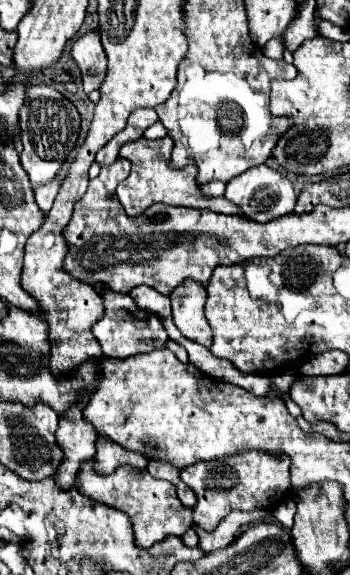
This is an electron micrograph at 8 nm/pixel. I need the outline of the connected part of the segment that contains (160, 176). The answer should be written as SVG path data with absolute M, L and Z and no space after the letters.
M169 136L159 138L159 140L135 140L129 144L121 146L119 158L125 158L131 162L131 174L117 186L117 198L125 210L127 216L139 216L145 212L145 208L165 202L171 206L189 206L189 208L205 208L213 210L219 214L231 214L231 216L241 216L225 196L205 196L195 180L197 170L171 170L169 168L169 152L173 148L173 140Z

